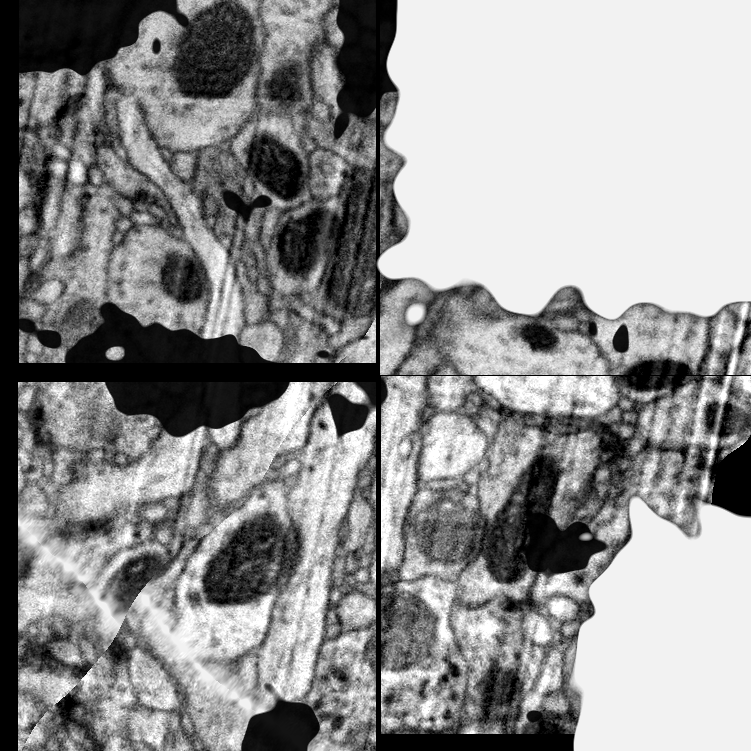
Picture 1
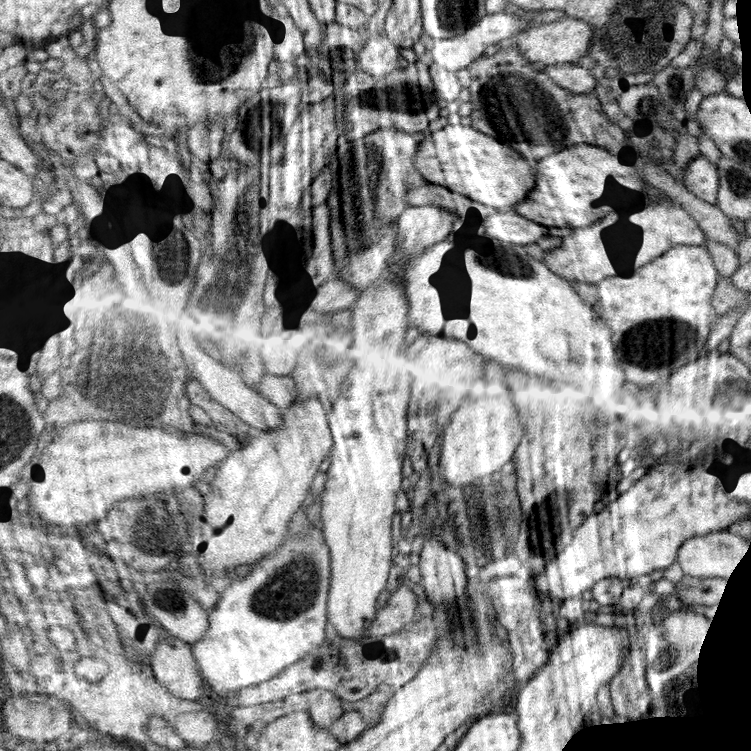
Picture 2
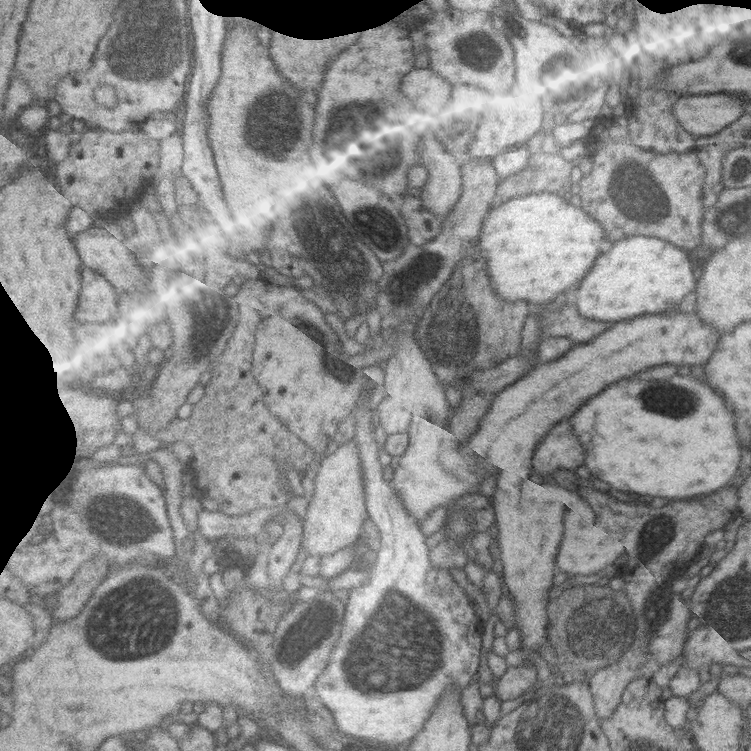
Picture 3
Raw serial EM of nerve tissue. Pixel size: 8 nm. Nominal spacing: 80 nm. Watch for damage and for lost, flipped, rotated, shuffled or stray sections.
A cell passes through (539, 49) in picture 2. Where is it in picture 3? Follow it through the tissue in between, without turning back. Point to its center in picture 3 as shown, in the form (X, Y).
(701, 116)

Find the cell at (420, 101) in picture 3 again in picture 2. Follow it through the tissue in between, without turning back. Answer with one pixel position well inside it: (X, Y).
(325, 8)

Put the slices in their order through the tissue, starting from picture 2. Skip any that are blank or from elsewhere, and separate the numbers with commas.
2, 1, 3

